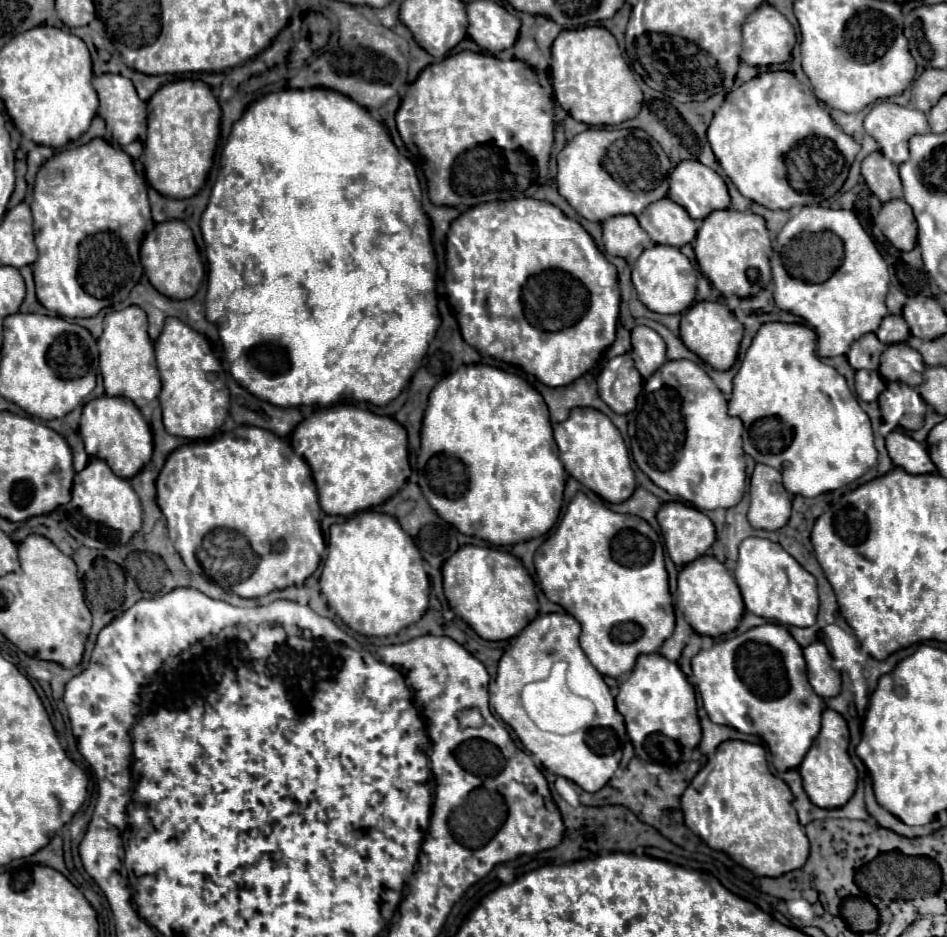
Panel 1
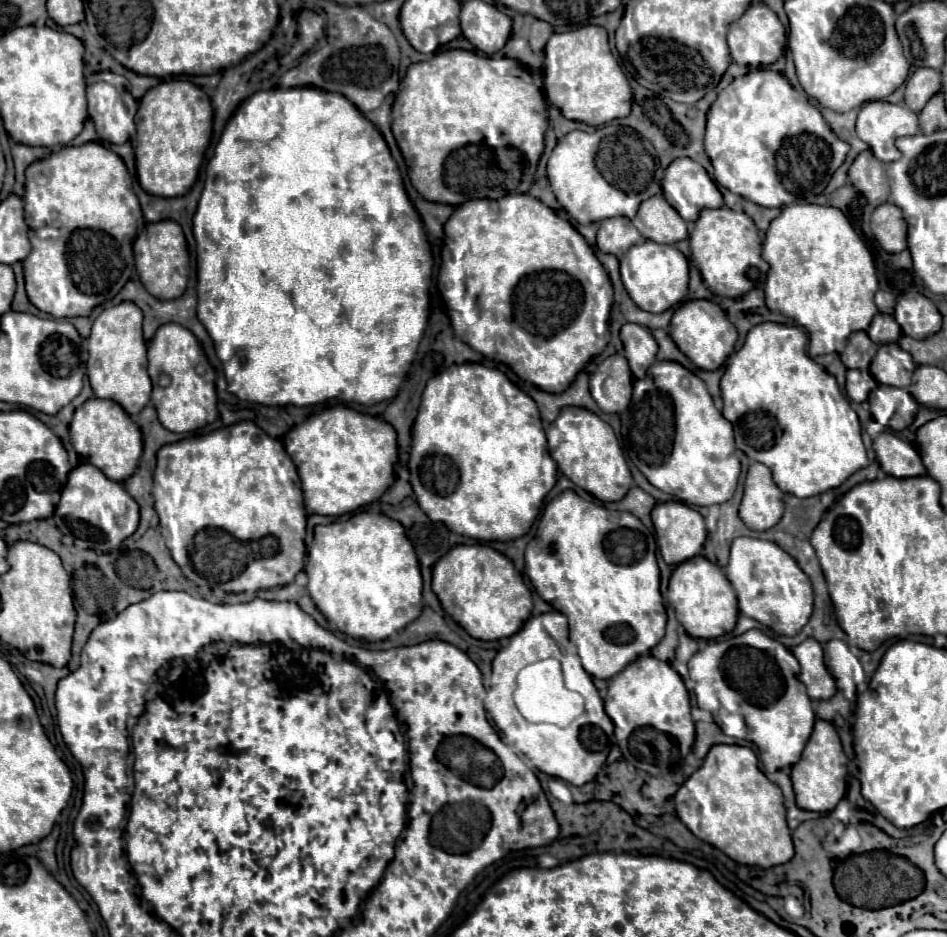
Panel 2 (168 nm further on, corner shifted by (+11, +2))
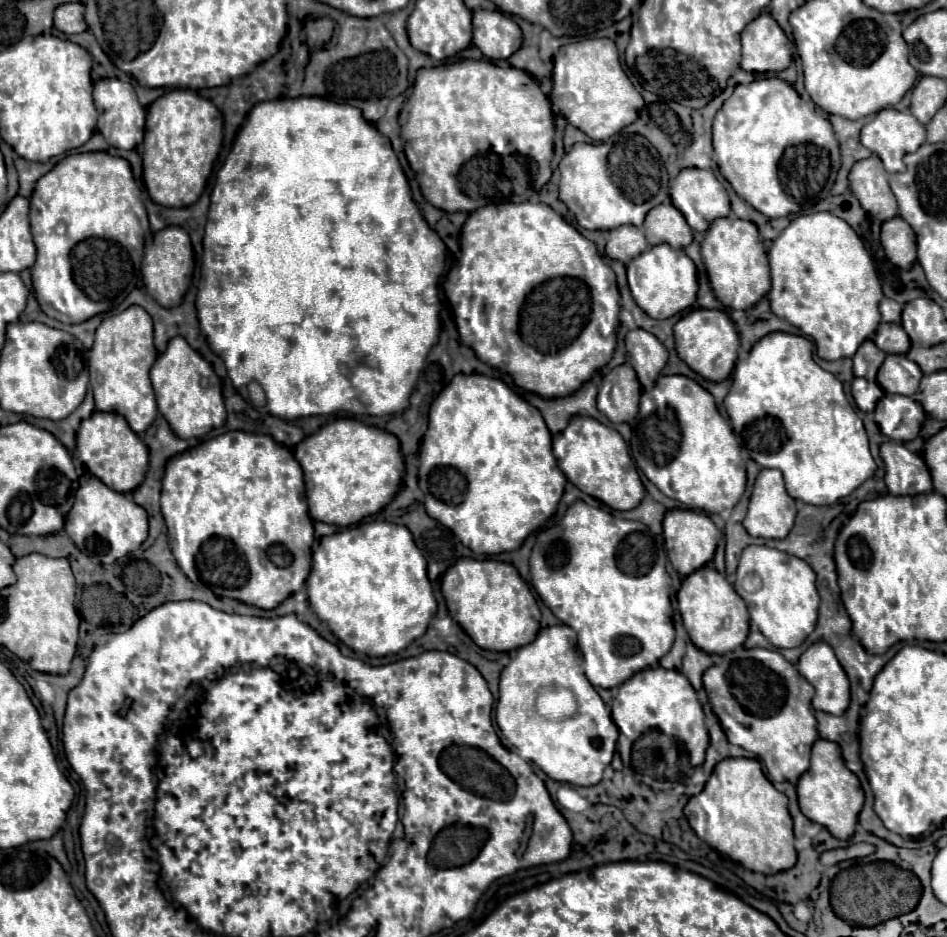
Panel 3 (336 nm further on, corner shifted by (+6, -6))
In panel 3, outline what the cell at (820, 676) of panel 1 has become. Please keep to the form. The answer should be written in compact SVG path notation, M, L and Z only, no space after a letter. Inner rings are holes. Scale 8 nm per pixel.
M813 643L799 657L797 669L815 687L813 709L831 715L845 713L849 707L849 679L827 643Z

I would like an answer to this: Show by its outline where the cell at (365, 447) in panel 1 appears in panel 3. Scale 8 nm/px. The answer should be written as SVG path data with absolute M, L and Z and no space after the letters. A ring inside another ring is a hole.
M351 417L335 419L317 433L305 437L295 449L305 475L307 505L313 521L349 527L367 515L381 511L399 491L403 479L403 455L399 439L379 427L359 423Z

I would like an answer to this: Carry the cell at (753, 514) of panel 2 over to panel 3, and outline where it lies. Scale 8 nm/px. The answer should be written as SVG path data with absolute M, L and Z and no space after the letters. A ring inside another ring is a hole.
M763 469L757 475L753 493L751 493L751 501L749 501L749 511L747 517L743 521L743 527L749 531L749 535L753 537L763 537L763 539L785 539L785 535L789 533L789 529L793 527L795 521L795 499L791 499L785 491L785 483L783 483L783 475L781 471L775 469Z

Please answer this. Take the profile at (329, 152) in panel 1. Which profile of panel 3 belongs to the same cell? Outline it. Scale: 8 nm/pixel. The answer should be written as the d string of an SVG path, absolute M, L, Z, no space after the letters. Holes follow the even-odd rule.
M297 97L261 101L251 109L233 149L217 173L211 193L197 295L199 327L207 335L211 349L223 359L229 379L245 399L247 383L257 381L267 397L263 409L289 421L309 415L329 415L335 411L351 415L397 415L409 407L409 395L425 366L427 353L439 339L437 286L445 263L445 243L435 235L421 213L417 223L417 213L419 209L411 197L408 180L389 139L381 135L373 123L365 121L357 107L339 105L321 97Z

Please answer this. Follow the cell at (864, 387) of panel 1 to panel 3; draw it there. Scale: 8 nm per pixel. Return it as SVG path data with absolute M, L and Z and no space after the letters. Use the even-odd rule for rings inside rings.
M855 377L853 383L851 383L851 395L855 399L855 405L861 409L861 411L873 411L877 401L885 395L883 389L877 385L877 383L871 383L867 379L861 379L861 377Z

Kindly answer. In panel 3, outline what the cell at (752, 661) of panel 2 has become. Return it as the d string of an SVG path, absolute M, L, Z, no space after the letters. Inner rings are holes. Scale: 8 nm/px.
M739 647L725 653L723 663L711 665L703 673L703 687L707 695L717 693L735 701L733 713L719 715L729 743L759 755L771 781L797 783L797 779L809 769L811 747L819 735L811 707L815 689L795 669L795 665L789 663L779 651L763 647Z

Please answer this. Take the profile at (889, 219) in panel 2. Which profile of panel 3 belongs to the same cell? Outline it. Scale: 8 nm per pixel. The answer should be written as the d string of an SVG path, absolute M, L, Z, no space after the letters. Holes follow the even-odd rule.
M893 217L881 225L881 245L887 259L901 269L909 269L917 259L913 229L901 217Z

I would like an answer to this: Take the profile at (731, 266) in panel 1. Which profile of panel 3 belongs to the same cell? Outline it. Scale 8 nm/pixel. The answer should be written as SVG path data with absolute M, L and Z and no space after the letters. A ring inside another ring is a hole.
M737 217L715 219L705 231L701 257L715 297L729 309L749 309L771 289L769 261L757 225Z

